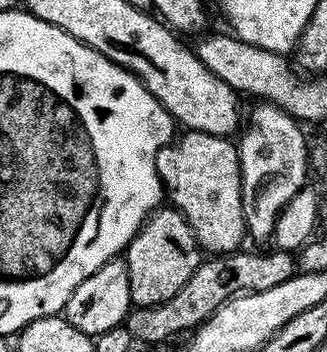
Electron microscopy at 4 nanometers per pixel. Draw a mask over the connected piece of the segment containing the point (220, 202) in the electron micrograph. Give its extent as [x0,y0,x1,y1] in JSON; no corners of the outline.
[156,129,246,254]

